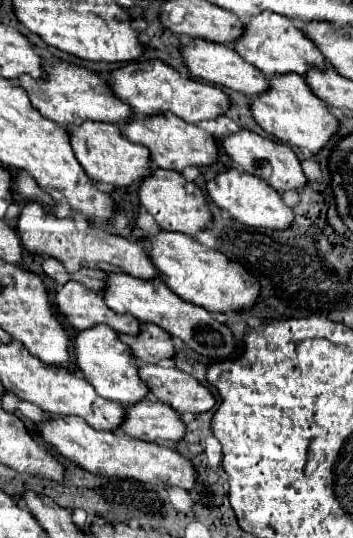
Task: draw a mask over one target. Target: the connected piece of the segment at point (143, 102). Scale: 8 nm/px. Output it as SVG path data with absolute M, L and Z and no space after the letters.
M154 59L154 67L152 69L136 69L136 71L114 69L110 73L108 87L112 91L116 91L116 95L120 95L120 99L124 103L130 105L134 115L170 111L170 113L178 115L180 119L184 119L188 123L214 119L214 117L222 115L228 109L228 105L230 105L228 95L220 87L208 85L208 83L192 79L192 77L184 77L174 67L166 65L160 59Z

